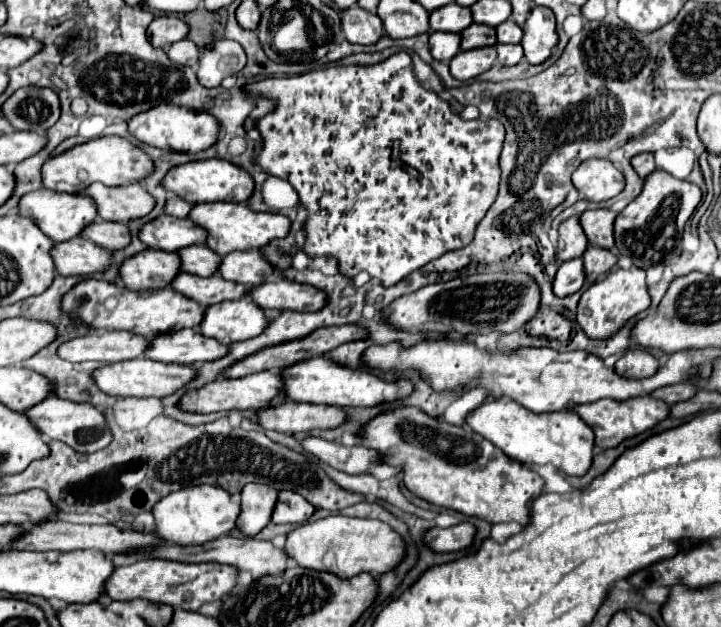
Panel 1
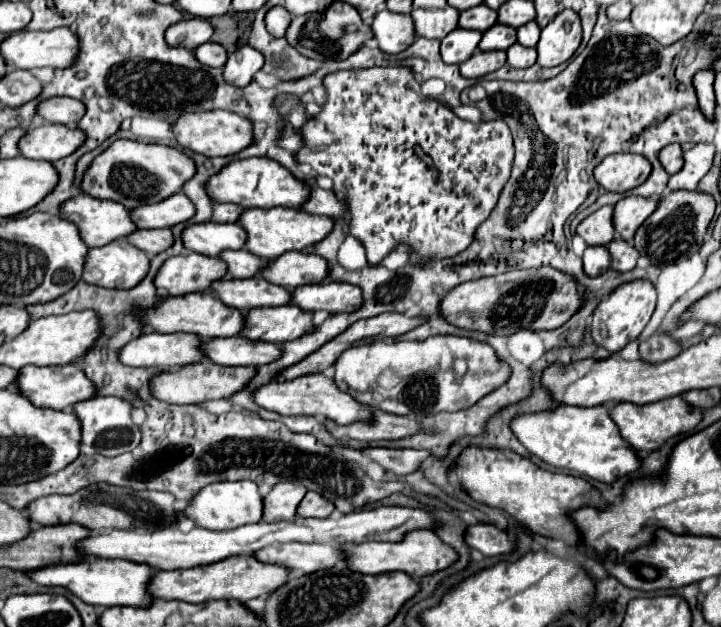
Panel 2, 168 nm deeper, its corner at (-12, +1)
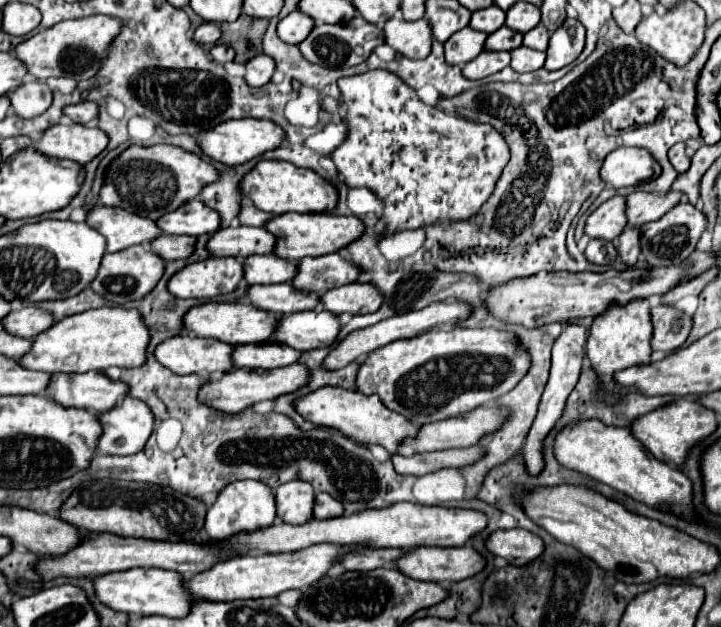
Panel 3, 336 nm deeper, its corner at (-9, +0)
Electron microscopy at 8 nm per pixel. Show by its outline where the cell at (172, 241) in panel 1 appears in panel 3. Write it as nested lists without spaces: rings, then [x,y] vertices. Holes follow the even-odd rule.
[[[225,227],[217,229],[207,241],[211,257],[249,257],[255,253],[271,253],[275,237],[263,227]]]

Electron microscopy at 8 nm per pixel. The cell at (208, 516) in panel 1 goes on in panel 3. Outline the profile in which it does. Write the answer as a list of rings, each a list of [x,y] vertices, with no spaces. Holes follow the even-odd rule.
[[[243,479],[243,481],[229,483],[217,495],[215,503],[207,509],[203,529],[211,539],[221,539],[221,537],[231,537],[243,529],[253,531],[259,527],[267,527],[273,521],[275,521],[275,497],[273,497],[271,487],[255,479]]]

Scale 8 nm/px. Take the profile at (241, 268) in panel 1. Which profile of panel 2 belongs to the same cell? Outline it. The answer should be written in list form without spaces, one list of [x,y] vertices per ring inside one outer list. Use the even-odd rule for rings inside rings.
[[[292,252],[292,254],[280,256],[274,262],[270,260],[270,264],[272,268],[264,272],[264,278],[288,290],[294,290],[306,284],[320,284],[328,280],[328,274],[330,274],[328,260],[318,254],[310,254],[310,252],[308,254]]]

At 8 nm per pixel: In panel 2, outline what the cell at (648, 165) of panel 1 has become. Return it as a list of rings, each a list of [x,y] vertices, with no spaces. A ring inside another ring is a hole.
[[[670,144],[670,146],[662,148],[662,152],[660,152],[660,162],[662,162],[662,166],[664,166],[664,170],[666,170],[668,174],[680,172],[680,168],[682,168],[682,164],[684,164],[680,144]]]

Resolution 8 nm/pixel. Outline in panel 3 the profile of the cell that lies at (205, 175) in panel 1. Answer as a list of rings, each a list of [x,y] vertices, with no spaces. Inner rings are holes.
[[[259,161],[259,165],[255,165],[255,169],[241,179],[241,195],[245,199],[249,197],[249,201],[257,209],[271,215],[281,215],[289,211],[321,213],[331,211],[337,203],[337,189],[329,181],[325,181],[315,171],[301,169],[285,161]]]

